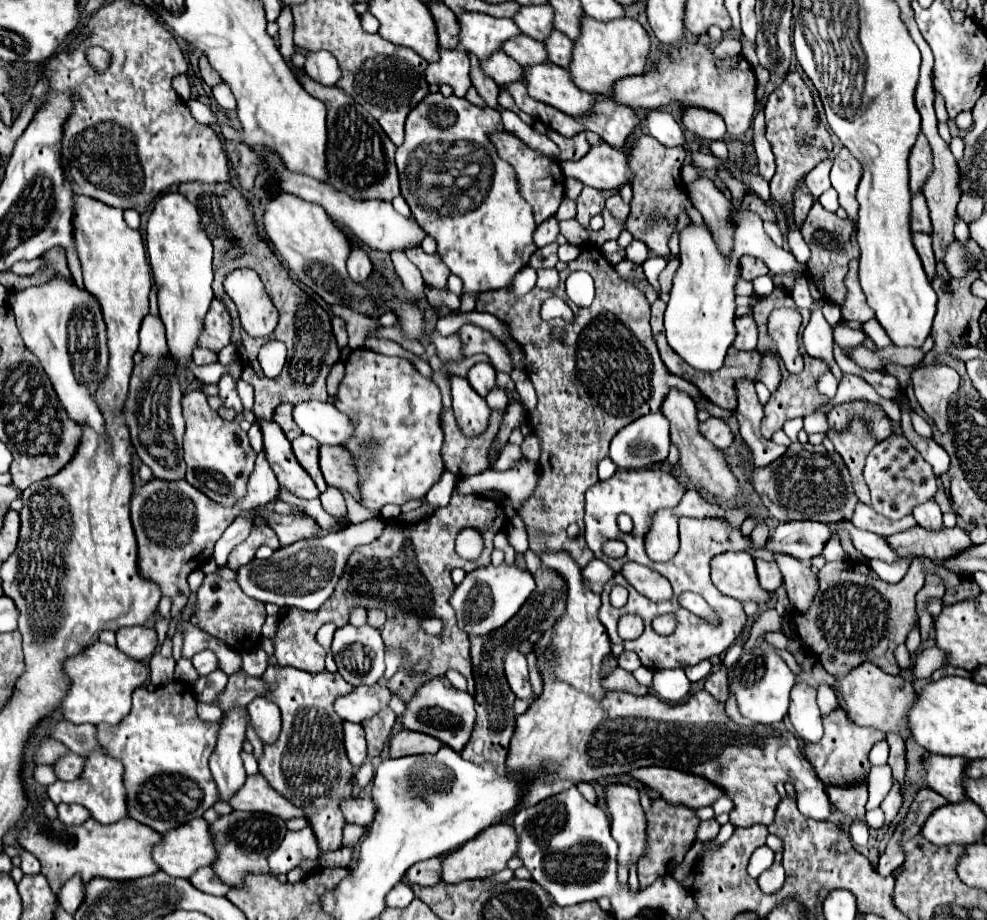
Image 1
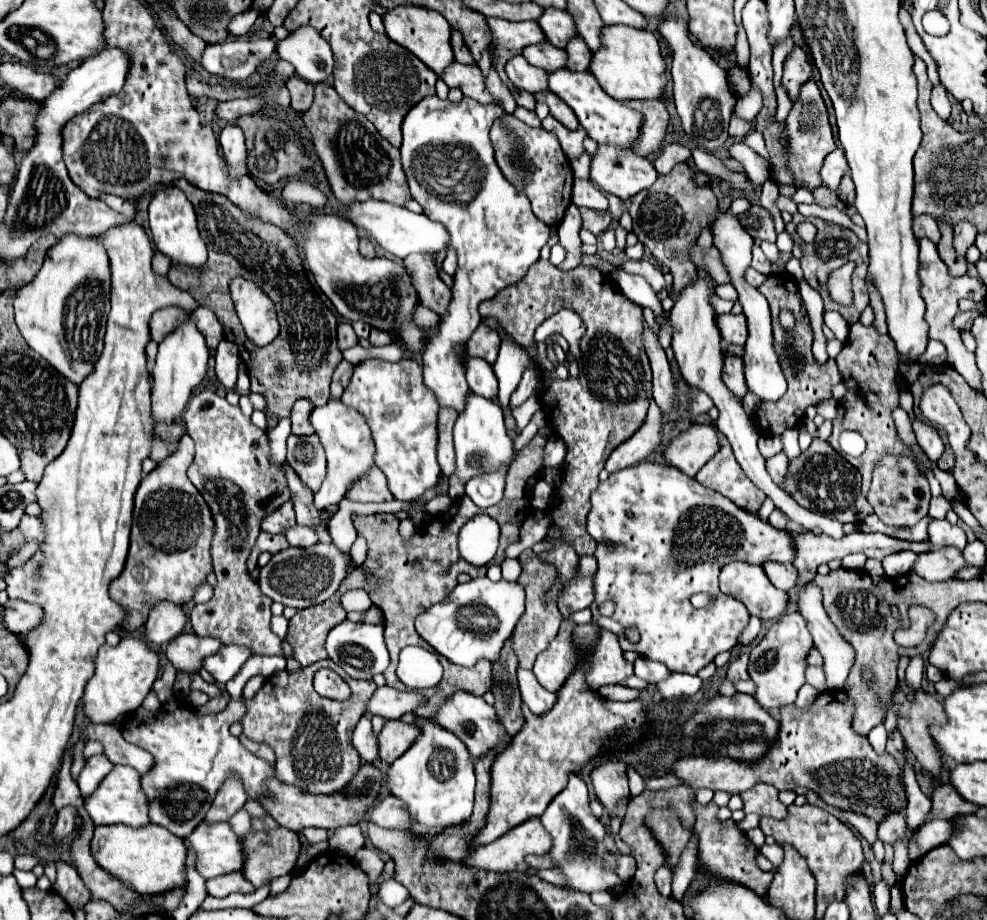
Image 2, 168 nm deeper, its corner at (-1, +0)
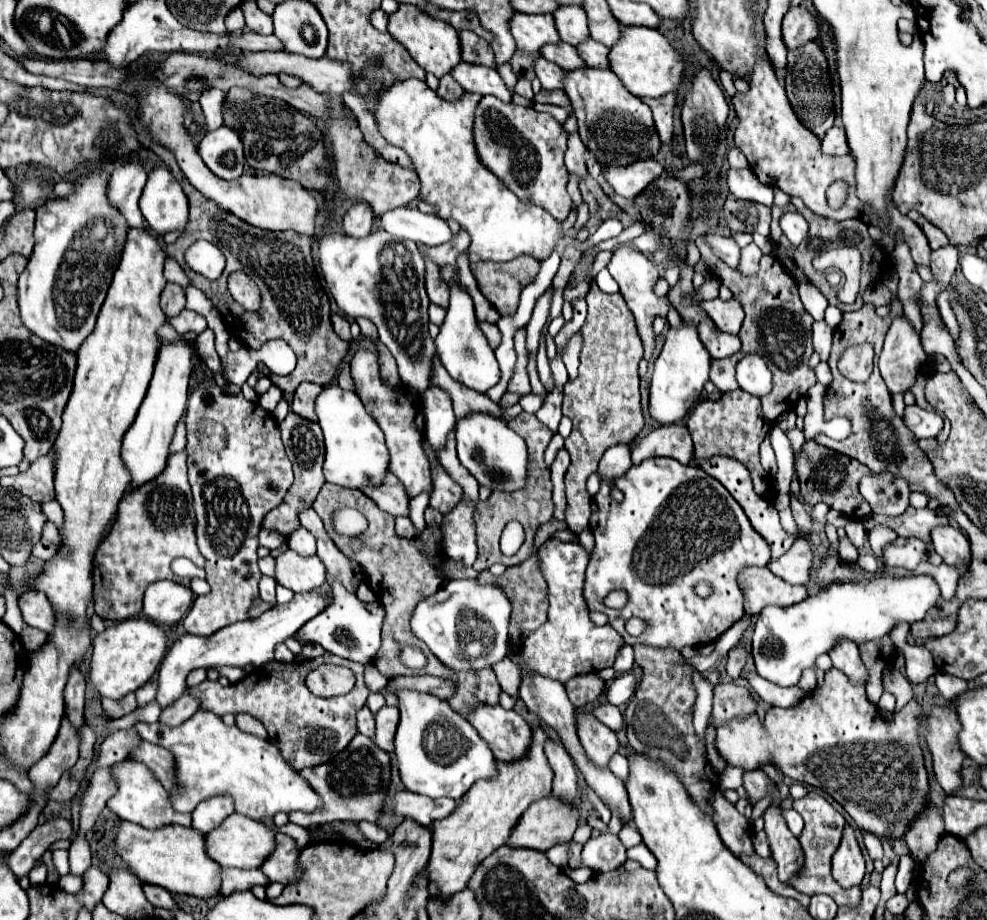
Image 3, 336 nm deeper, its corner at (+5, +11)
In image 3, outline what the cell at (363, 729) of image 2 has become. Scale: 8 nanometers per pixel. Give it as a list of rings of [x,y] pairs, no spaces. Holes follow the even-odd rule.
[[[367,705],[363,709],[359,709],[359,713],[357,713],[357,729],[361,735],[375,737],[375,717]]]

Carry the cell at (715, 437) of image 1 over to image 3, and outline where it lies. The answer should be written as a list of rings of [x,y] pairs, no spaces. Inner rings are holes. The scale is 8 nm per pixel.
[[[675,423],[657,427],[647,437],[639,439],[631,451],[631,461],[633,465],[639,465],[649,457],[673,457],[679,463],[689,465],[691,455],[693,441],[689,437],[689,431],[683,423]]]

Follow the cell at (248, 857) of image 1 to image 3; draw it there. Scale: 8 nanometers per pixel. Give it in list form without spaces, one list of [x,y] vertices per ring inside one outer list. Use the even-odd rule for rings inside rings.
[[[279,833],[277,835],[277,849],[269,855],[269,859],[261,865],[261,871],[271,879],[283,885],[289,885],[301,877],[299,867],[299,849],[293,837]]]

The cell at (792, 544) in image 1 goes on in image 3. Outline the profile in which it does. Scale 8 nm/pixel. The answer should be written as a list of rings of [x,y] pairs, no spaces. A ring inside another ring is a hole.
[[[657,457],[645,459],[641,465],[633,465],[623,477],[613,483],[625,499],[619,503],[611,497],[611,487],[601,485],[599,493],[591,505],[589,529],[595,537],[595,551],[591,555],[587,577],[585,577],[585,599],[591,611],[601,611],[609,617],[609,625],[631,645],[631,637],[625,631],[625,621],[631,617],[641,617],[647,621],[643,635],[633,639],[635,643],[651,647],[673,647],[681,651],[685,645],[701,647],[717,641],[735,621],[739,621],[743,611],[743,591],[737,583],[741,569],[757,565],[765,567],[771,559],[769,545],[763,537],[753,531],[747,515],[739,507],[719,481],[713,481],[697,465],[681,465],[675,459]],[[707,581],[711,585],[709,597],[695,595],[695,583]],[[611,589],[625,589],[629,593],[629,603],[623,609],[609,609],[603,605],[605,595]]]

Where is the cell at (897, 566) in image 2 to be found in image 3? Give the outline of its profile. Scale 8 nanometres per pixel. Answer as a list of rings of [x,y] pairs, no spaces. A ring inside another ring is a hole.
[[[877,525],[877,527],[873,527],[873,531],[869,531],[869,543],[871,543],[871,549],[875,551],[877,559],[881,559],[883,547],[893,543],[895,539],[897,539],[897,533],[893,533],[893,529],[885,529],[883,525]]]

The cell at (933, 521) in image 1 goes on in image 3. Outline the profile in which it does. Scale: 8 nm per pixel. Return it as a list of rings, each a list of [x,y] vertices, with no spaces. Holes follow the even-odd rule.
[[[953,525],[933,529],[933,547],[951,567],[957,567],[961,575],[967,573],[965,563],[971,559],[971,549],[967,537]]]

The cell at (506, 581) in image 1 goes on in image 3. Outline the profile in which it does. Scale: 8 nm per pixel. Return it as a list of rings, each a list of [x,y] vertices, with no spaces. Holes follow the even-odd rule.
[[[449,579],[435,595],[417,605],[411,629],[449,669],[477,671],[499,663],[507,655],[509,615],[511,603],[499,587],[477,585],[477,579]]]

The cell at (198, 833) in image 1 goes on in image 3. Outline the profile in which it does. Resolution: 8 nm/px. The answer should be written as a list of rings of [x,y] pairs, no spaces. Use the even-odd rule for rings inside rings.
[[[233,813],[229,815],[217,829],[207,833],[207,853],[221,867],[237,867],[237,869],[259,869],[261,861],[273,853],[277,831],[261,821],[253,821],[251,817]]]

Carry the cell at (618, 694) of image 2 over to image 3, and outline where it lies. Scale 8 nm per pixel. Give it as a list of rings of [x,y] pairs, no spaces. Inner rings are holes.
[[[595,673],[573,677],[565,683],[565,691],[569,695],[569,701],[573,701],[573,705],[577,709],[585,707],[585,703],[597,701],[597,697],[603,693],[603,687],[605,687],[605,683]]]

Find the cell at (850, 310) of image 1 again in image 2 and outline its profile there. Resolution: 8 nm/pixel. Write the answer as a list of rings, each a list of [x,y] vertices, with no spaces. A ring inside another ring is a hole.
[[[847,262],[843,268],[835,270],[829,278],[829,294],[839,304],[851,304],[851,272],[855,270],[855,262]]]

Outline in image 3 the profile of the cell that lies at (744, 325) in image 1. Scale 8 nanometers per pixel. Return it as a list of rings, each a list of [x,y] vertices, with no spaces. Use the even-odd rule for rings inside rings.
[[[711,299],[711,301],[701,301],[701,309],[705,309],[705,313],[715,321],[715,325],[725,331],[725,333],[739,333],[741,323],[743,323],[743,307],[739,301],[729,299],[729,301],[721,301],[721,299]]]

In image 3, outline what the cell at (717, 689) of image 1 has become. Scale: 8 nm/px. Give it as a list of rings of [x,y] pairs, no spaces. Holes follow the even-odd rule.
[[[739,641],[738,644],[728,652],[728,659],[726,664],[727,674],[731,675],[733,679],[741,677],[741,671],[743,671],[746,659],[747,652],[745,650],[744,644],[742,641]]]

